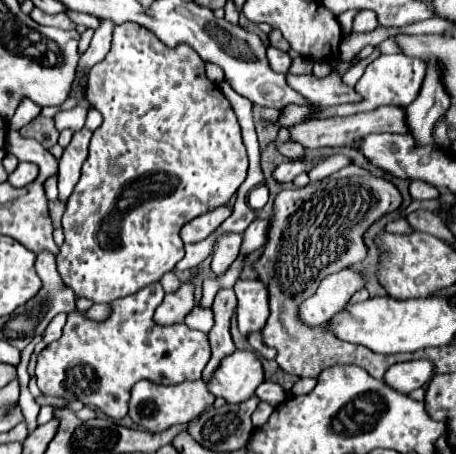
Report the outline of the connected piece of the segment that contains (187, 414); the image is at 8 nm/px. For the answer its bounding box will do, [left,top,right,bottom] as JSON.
[128,381,214,431]

